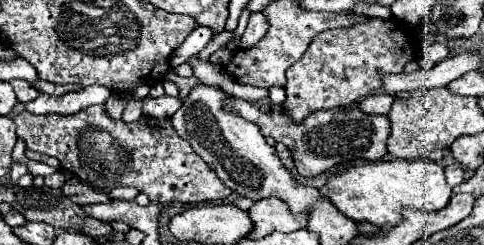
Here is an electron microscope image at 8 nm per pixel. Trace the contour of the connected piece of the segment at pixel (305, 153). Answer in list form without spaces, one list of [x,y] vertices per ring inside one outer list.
[[[232,98],[232,108],[240,112],[246,120],[260,126],[264,136],[272,136],[274,140],[288,146],[294,158],[294,166],[300,176],[318,176],[322,172],[328,172],[330,168],[350,162],[350,160],[382,160],[386,152],[386,140],[390,136],[390,124],[386,116],[374,116],[364,114],[360,108],[340,108],[340,110],[320,110],[312,112],[302,122],[296,122],[284,112],[284,110],[270,110],[262,112],[254,104]]]

